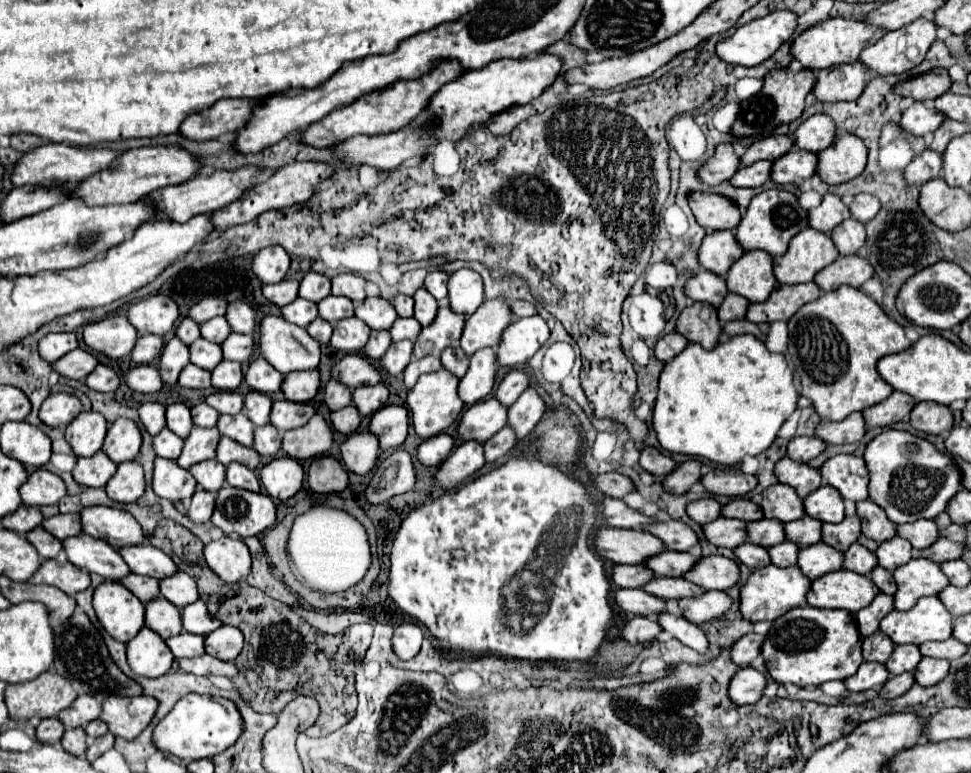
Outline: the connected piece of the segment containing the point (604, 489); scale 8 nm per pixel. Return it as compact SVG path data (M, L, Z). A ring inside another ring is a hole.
M618 472L596 474L596 476L592 476L592 482L594 482L596 490L600 490L604 496L612 496L612 498L622 498L628 492L634 492L632 480Z

